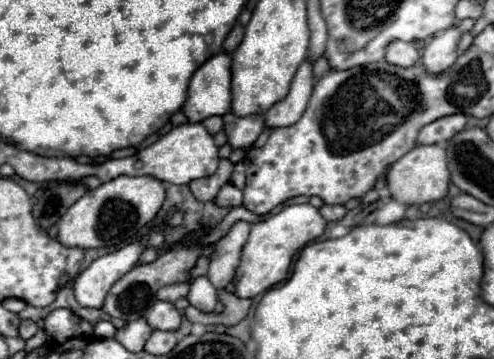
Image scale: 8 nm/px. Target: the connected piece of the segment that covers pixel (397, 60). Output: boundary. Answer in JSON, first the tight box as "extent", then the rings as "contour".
{"extent":[386,40,420,68],"contour":[[[394,40],[394,42],[390,42],[388,48],[386,48],[386,62],[394,64],[394,66],[410,68],[410,66],[414,66],[418,60],[420,60],[420,54],[418,54],[418,50],[414,48],[414,44]]]}

